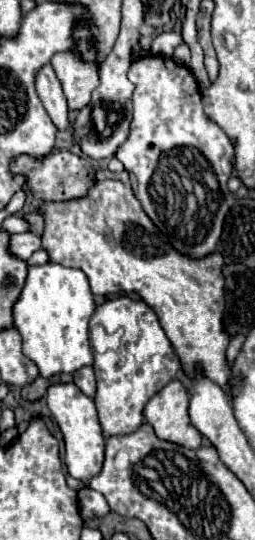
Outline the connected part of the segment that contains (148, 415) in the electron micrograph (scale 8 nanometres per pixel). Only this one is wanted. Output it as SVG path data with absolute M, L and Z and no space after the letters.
M171 380L157 392L147 402L143 416L159 438L191 450L201 446L201 432L189 420L189 392L179 380Z

